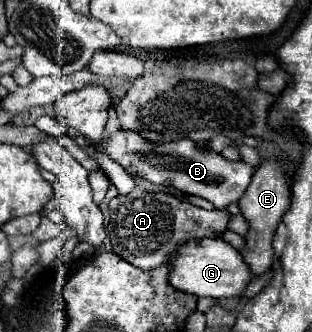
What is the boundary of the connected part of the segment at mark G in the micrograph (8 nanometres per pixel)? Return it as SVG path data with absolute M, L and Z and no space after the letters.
M205 238L191 240L177 248L177 256L169 264L171 274L169 282L187 294L195 296L211 296L211 298L239 298L245 294L245 288L253 280L253 272L249 264L245 264L243 256L223 238Z

